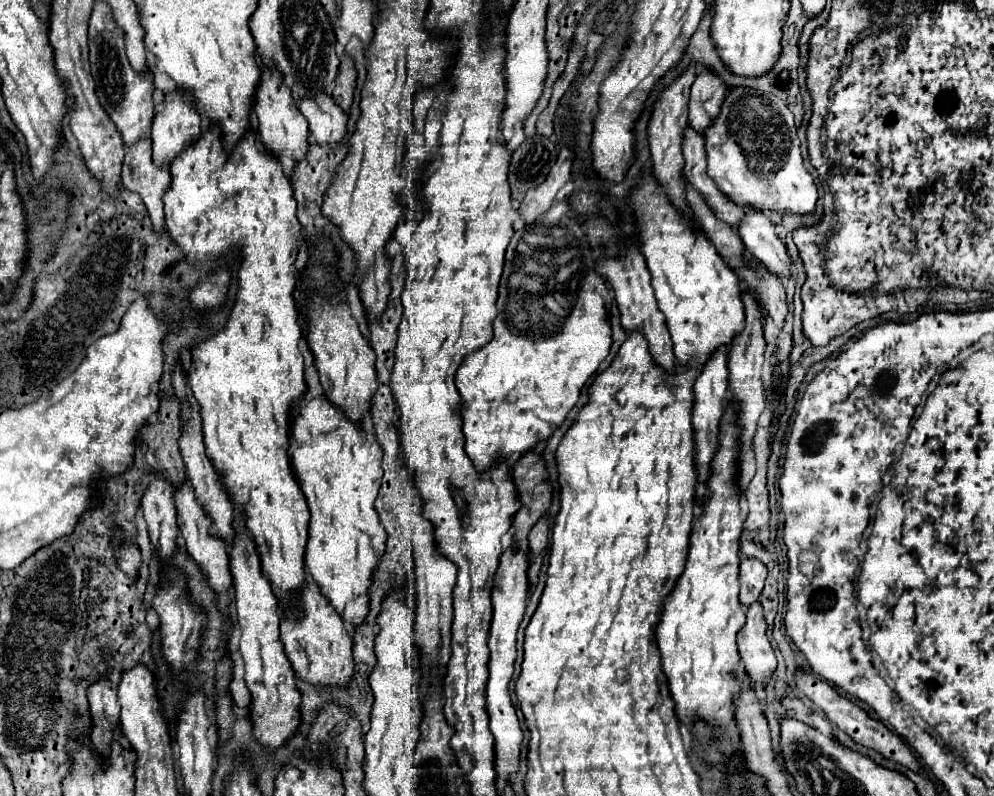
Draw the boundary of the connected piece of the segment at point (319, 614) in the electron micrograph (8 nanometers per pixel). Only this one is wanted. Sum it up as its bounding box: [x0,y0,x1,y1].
[280,583,354,687]

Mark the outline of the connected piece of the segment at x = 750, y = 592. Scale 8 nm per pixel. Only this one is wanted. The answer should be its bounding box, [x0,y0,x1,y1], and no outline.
[740,559,766,607]

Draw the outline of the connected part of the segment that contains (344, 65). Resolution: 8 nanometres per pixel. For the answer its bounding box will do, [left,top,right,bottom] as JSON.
[332,53,356,111]

